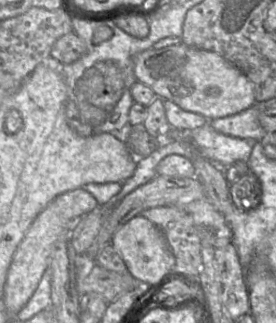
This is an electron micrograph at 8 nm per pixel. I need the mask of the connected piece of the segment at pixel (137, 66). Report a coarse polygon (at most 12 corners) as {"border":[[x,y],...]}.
{"border":[[184,43],[134,56],[137,81],[208,120],[256,102],[252,82]]}

